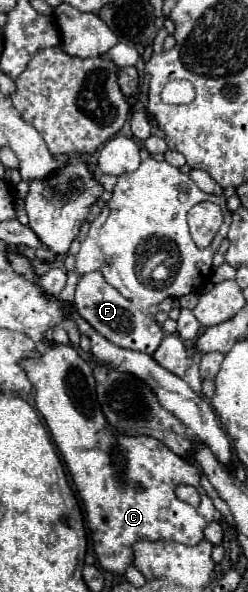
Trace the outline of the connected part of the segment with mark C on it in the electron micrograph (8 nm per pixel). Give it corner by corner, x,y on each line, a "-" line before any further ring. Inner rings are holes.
43,339
41,343
45,349
41,349
37,357
21,359
19,365
35,387
35,408
42,415
48,431
53,435
53,441
59,453
63,455
67,469
75,481
75,487
83,499
84,510
87,511
87,523
91,529
94,553
97,553
101,567
105,571
123,575
125,567
131,565
133,561
131,545
139,539
149,539
149,541
165,539
165,541
175,541
183,545
197,545
197,541
203,539
203,527
209,521
221,519
221,513
215,509
211,497
201,487
201,471
195,469
195,465
191,465
189,461
165,449
165,445
161,445
161,441
153,437
117,435
115,429
105,421
101,407
97,403
91,363
81,359
79,353
71,345
51,343
47,339
-
179,483
199,489
199,495
201,495
199,509
175,497
175,487

